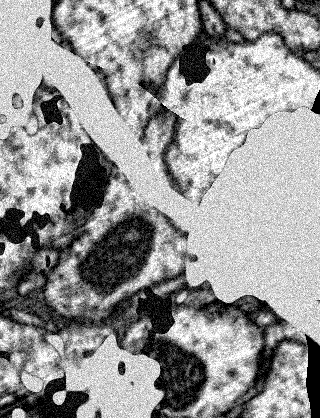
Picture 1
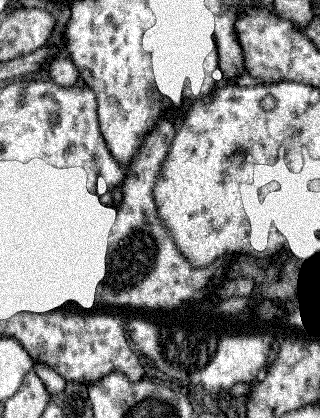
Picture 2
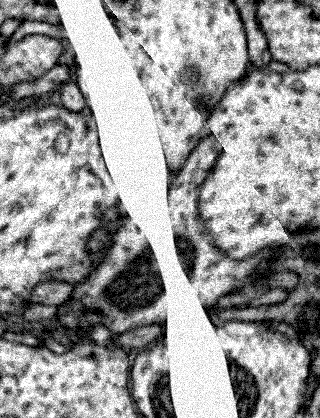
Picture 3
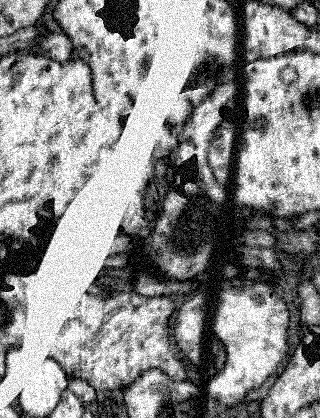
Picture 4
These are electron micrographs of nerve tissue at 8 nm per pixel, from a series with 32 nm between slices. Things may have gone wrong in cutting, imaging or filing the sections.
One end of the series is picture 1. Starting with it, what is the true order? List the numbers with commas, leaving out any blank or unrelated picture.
1, 3, 2, 4

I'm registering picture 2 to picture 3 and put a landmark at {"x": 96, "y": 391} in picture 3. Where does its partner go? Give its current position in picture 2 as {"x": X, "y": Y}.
{"x": 91, "y": 330}

